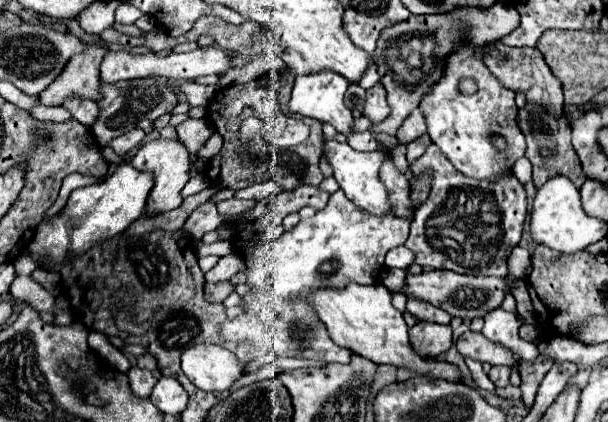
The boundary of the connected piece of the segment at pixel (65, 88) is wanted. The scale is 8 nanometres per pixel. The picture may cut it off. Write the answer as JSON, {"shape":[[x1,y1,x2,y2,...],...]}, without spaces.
{"shape":[[88,42,84,52,72,56,66,62,62,74,40,94,42,104,60,106,66,96,82,96,90,100,98,100,100,92,100,62,106,56,108,48,100,42]]}

